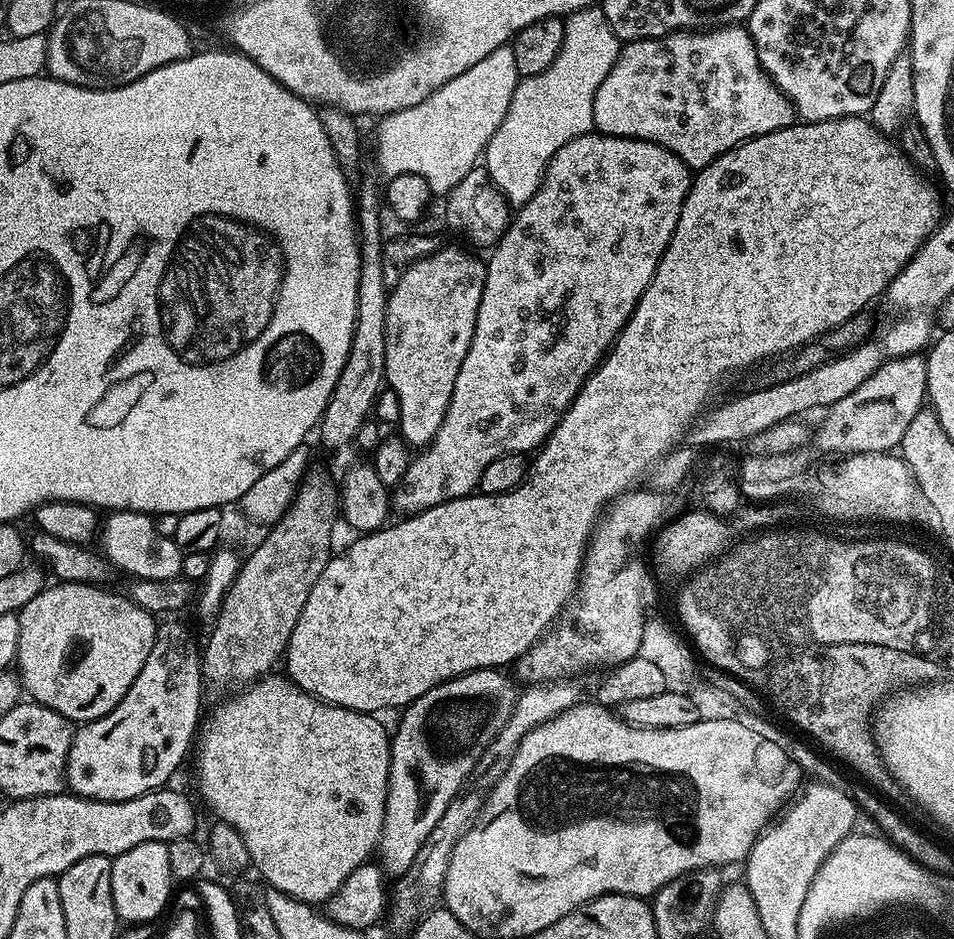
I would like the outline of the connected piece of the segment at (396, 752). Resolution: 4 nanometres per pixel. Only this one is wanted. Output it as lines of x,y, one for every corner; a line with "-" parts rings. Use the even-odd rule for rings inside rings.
480,668
477,672
468,672
454,680
447,680
437,688
431,688
426,694
422,694
422,698
403,709
404,717
401,718
396,732
394,728
386,814
378,845
380,864
393,878
399,878
407,872
418,850
422,850
422,842
430,838
430,830
438,826
438,818
446,814
450,798
458,794
460,787
476,771
478,758
482,758
486,746
490,746
490,742
500,733
502,726
506,726
518,694
516,690
512,690
511,684
502,673
503,671
495,668

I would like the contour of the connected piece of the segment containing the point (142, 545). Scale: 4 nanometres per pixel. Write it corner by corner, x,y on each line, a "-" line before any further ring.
113,511
108,521
103,521
103,555
112,561
117,569
130,572
137,581
174,580
183,573
185,553
180,551
175,539
160,537
155,532
153,517
146,512

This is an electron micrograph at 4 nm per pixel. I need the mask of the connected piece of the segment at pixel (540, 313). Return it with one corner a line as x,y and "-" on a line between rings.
595,130
588,132
584,136
574,137
570,142
566,142
566,146
562,146
557,150
554,154
554,158
550,158
550,162
546,166
544,176
540,179
540,185
538,186
536,193
528,199
525,204
519,205
518,211
511,217
511,223
506,229
504,236
497,244
495,244
495,247
491,249
490,255
492,255
492,257
487,257
486,267
484,270
482,302
478,302
478,318
476,319
476,325
474,326
474,338
470,342
470,350
466,350
466,358
462,358
462,370
458,370
458,378
454,378
454,394
450,394
450,400
445,408
445,414
442,418
441,425
438,426
438,430
434,434
432,440
429,441
428,444
423,445
423,447
417,451
420,452
417,456
415,453
415,455
409,459
408,469
404,474
402,474
400,483
395,485
394,504
395,507
397,504
397,506
401,508
401,513
415,514
422,510
426,510
430,506
438,506
447,500
473,495
473,493
479,489
480,479
486,470
486,466
490,466
490,462
494,462
494,458
502,458
503,456
511,456
513,454
528,454
528,451
531,453
533,450
539,449
541,445
543,445
549,434
551,434
551,432
556,428
556,423
559,422
560,417
564,415
564,411
571,406
572,400
575,396
577,396
577,394
579,394
580,387
583,386
584,381
596,371
600,361
604,359
606,353
609,349
611,349
612,345
615,344
616,337
619,336
620,331
624,329
624,324
630,319
630,317
632,317
632,311
636,308
636,303
640,301
642,294
648,289
652,279
655,278
656,268
660,264
660,255
666,250
666,246
674,234
676,223
682,214
682,202
690,190
693,175
693,169
689,168
684,161
678,159
674,153
670,150
666,150
660,144
655,144
649,140
635,140
629,136
606,136
603,132

